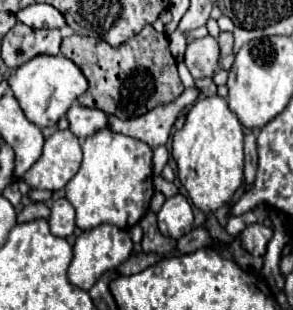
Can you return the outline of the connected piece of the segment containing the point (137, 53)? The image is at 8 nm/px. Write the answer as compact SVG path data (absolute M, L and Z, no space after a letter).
M151 25L117 49L99 37L71 35L63 39L61 53L71 59L89 81L89 89L77 101L119 119L145 115L159 105L175 101L185 89L177 73L177 61L171 57L165 33L157 33Z

